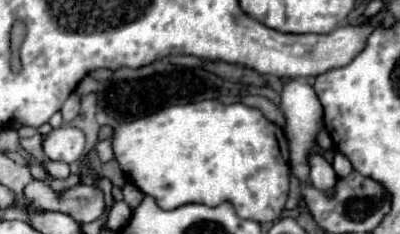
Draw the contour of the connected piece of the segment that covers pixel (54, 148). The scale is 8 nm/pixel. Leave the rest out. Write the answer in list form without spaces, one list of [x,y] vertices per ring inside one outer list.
[[[63,124],[55,130],[51,130],[45,138],[43,138],[43,152],[47,158],[51,160],[61,160],[61,162],[75,162],[85,146],[85,134],[71,126],[71,124]]]

